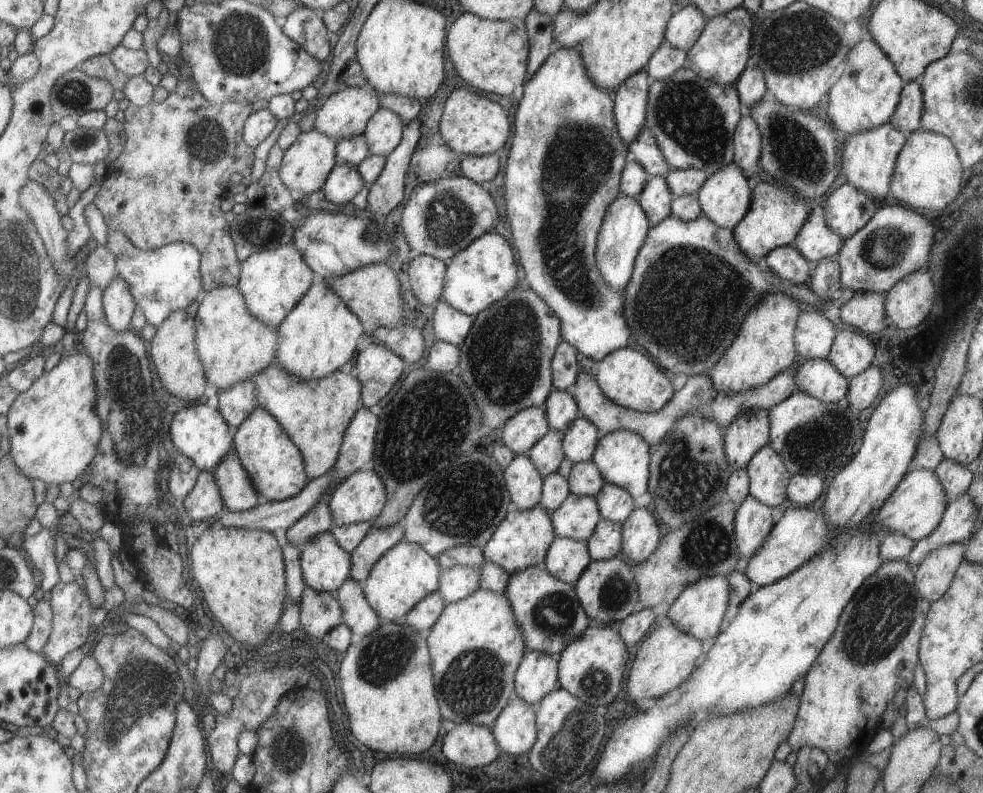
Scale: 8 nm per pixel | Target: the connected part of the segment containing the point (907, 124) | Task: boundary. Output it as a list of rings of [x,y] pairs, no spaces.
[[[911,80],[902,87],[895,112],[889,116],[889,123],[905,137],[920,129],[923,111],[922,93],[918,80]]]

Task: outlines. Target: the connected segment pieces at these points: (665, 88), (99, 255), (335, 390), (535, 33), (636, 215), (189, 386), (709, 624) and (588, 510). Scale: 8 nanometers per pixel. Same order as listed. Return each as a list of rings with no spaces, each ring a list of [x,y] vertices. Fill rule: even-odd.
[[[687,67],[679,68],[667,80],[651,81],[649,92],[647,92],[645,126],[639,132],[639,136],[635,136],[635,142],[631,142],[626,148],[651,177],[664,177],[669,169],[703,170],[707,176],[711,176],[711,174],[718,172],[719,168],[723,168],[725,164],[734,162],[732,139],[742,113],[743,109],[733,85],[719,86],[719,84],[713,84],[713,82],[695,76]]]
[[[96,245],[88,252],[84,262],[86,276],[91,285],[103,290],[118,274],[116,271],[115,257],[107,245]]]
[[[273,363],[251,376],[255,401],[273,416],[291,443],[299,450],[307,481],[318,478],[333,468],[339,456],[343,436],[357,408],[361,406],[361,386],[347,369],[335,370],[319,380],[297,380]]]
[[[531,10],[523,19],[528,37],[528,58],[526,78],[531,78],[537,68],[543,66],[545,58],[554,51],[552,18]]]
[[[620,193],[607,206],[607,211],[596,237],[596,250],[594,251],[595,264],[607,286],[615,288],[615,290],[625,289],[631,278],[637,252],[643,246],[650,228],[651,226],[636,198]]]
[[[175,310],[163,320],[157,327],[155,336],[149,341],[149,358],[157,370],[162,389],[175,398],[193,402],[204,394],[205,376],[203,376],[202,364],[197,356],[195,348],[194,318],[187,315],[185,310]]]
[[[705,576],[695,584],[689,584],[675,597],[666,614],[666,620],[675,624],[681,632],[695,636],[697,640],[708,644],[719,632],[728,605],[728,582],[725,576]]]
[[[570,493],[550,514],[550,520],[555,537],[586,541],[599,523],[600,515],[594,498]]]

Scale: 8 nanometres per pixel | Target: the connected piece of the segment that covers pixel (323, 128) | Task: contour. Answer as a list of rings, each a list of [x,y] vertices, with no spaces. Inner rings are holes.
[[[369,86],[349,87],[328,96],[319,110],[315,112],[314,129],[327,136],[336,144],[353,136],[362,135],[367,122],[379,108],[379,95]]]

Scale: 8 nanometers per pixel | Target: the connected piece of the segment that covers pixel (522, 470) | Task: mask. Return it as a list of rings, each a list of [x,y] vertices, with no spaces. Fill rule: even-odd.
[[[516,455],[505,467],[503,479],[510,497],[510,507],[517,510],[529,510],[540,502],[543,478],[525,455]]]

